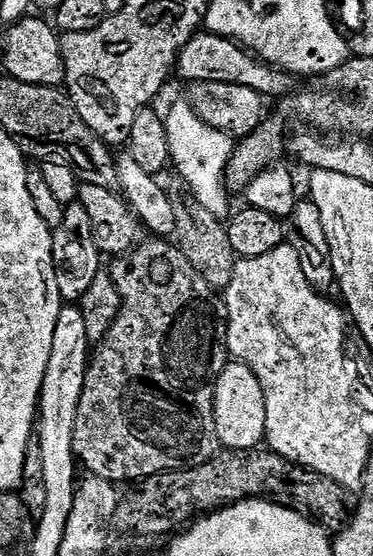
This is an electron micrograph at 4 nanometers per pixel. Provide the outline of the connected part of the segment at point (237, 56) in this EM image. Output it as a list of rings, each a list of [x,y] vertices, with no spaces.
[[[200,30],[195,33],[189,42],[179,52],[175,59],[174,71],[179,72],[188,85],[200,84],[201,82],[221,82],[222,84],[236,84],[237,86],[249,86],[249,90],[257,90],[264,98],[271,96],[290,97],[296,91],[296,77],[290,72],[284,72],[281,68],[275,68],[271,64],[264,64],[248,52],[242,44],[234,40],[218,36],[216,32]]]

